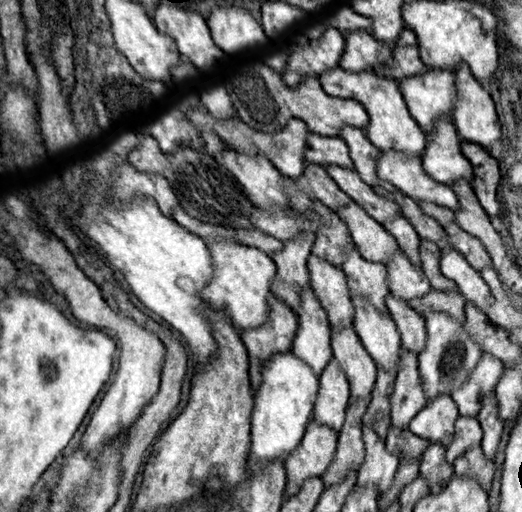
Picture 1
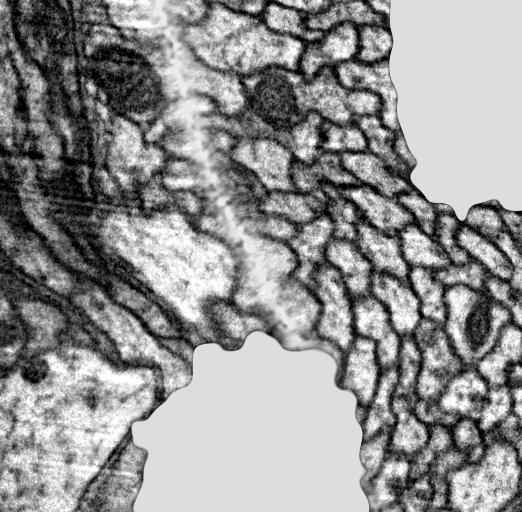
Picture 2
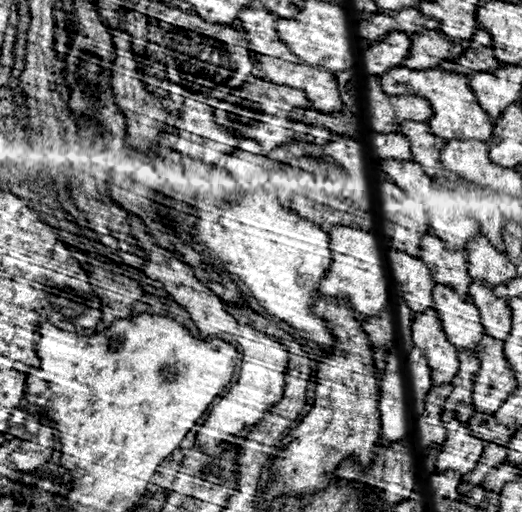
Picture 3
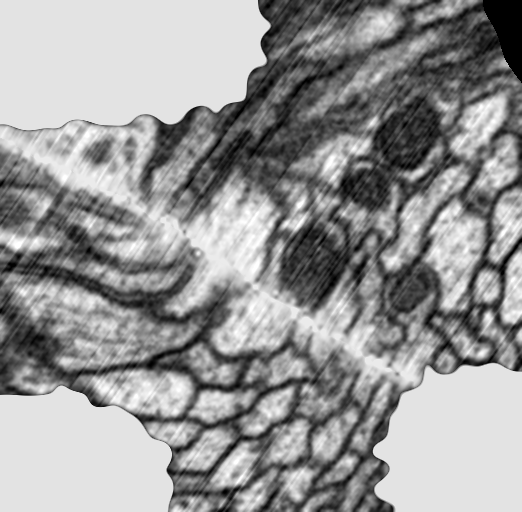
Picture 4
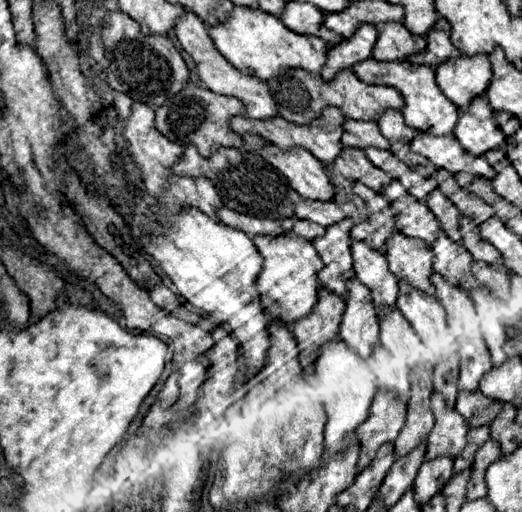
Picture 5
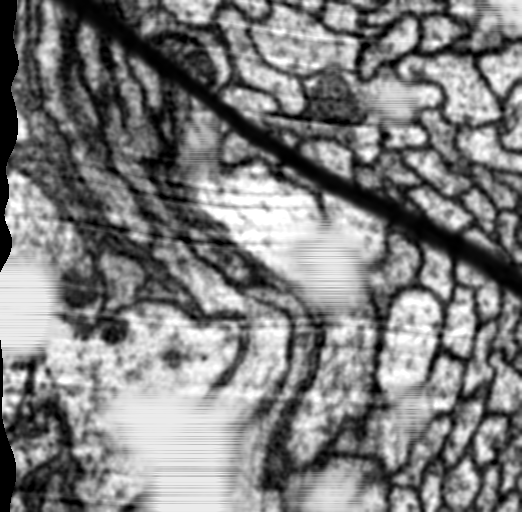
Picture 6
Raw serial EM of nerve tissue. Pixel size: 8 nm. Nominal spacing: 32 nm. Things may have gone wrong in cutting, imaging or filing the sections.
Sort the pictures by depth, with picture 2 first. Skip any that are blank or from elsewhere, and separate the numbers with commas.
2, 6, 3, 1, 4, 5

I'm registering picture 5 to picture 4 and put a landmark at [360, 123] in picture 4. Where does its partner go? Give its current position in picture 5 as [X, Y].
[119, 113]

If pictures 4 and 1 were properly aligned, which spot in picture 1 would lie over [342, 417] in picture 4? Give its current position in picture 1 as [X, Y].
[356, 224]

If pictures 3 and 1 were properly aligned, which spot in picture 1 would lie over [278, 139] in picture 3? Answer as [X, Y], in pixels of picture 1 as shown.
[173, 138]

